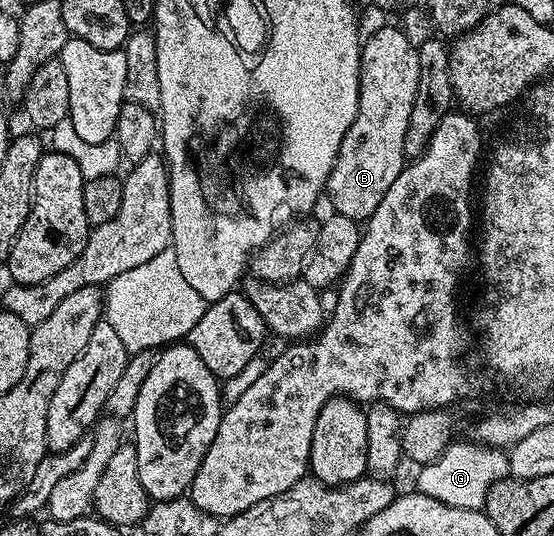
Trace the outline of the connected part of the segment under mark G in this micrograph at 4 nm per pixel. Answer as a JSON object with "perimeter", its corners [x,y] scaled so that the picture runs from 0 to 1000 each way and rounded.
{"perimeter":[[[845,821],[827,823],[812,825],[792,854],[755,877],[751,910],[801,940],[870,951],[888,905],[919,886],[919,851],[906,836],[875,834]]]}

